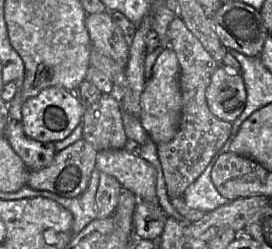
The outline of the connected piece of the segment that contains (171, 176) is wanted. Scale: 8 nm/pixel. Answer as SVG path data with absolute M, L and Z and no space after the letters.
M177 16L169 24L166 47L177 56L180 68L179 85L182 95L182 111L178 131L174 138L157 145L169 199L183 195L184 191L203 173L214 155L229 139L232 123L216 117L206 101L206 90L211 76L220 65L203 48L198 39L187 29L183 20Z

